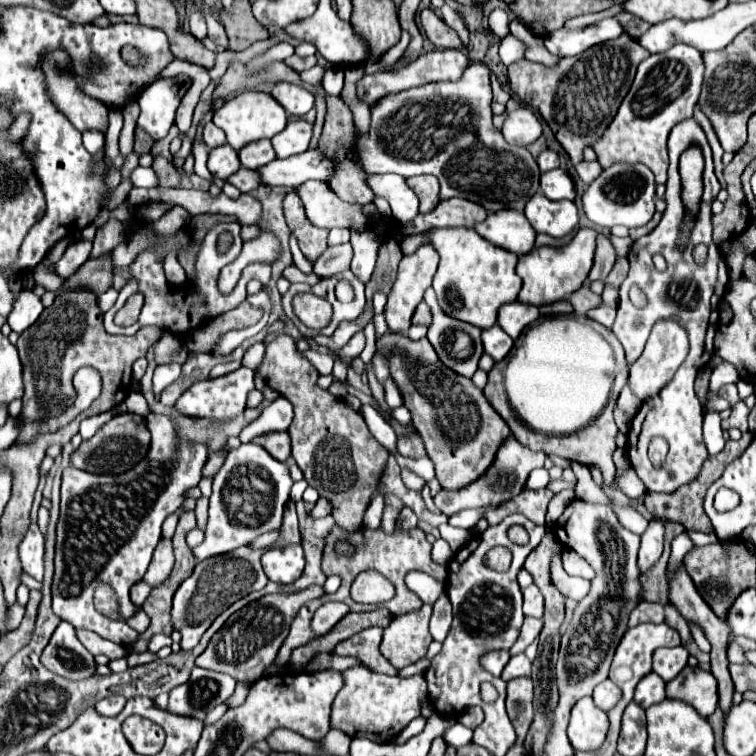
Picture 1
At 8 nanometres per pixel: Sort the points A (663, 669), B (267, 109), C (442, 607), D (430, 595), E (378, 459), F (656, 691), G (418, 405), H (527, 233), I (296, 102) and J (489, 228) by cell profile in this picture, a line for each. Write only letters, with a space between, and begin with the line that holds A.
A
B
C
D
E
F
G
H J
I

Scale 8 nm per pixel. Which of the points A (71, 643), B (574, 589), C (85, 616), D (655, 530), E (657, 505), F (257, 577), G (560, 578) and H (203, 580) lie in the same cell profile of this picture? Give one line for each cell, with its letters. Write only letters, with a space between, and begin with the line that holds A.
A
B G
C
D
E
F H

